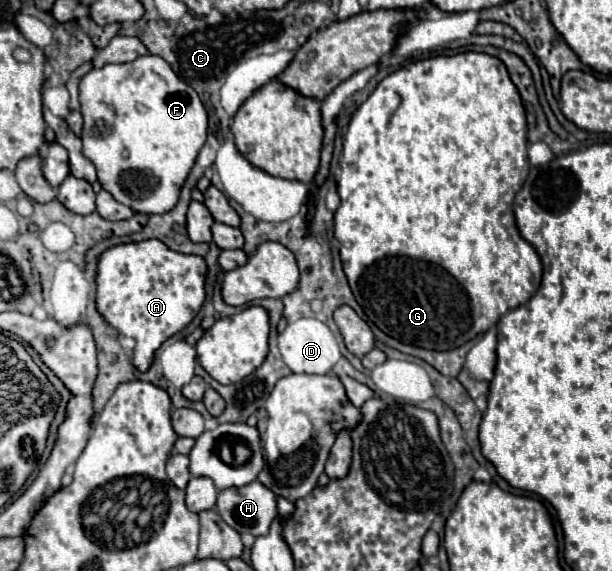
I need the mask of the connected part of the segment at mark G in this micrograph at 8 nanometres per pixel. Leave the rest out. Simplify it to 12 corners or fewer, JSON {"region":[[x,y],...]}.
{"region":[[462,52],[350,120],[334,236],[388,336],[524,304],[526,112]]}

